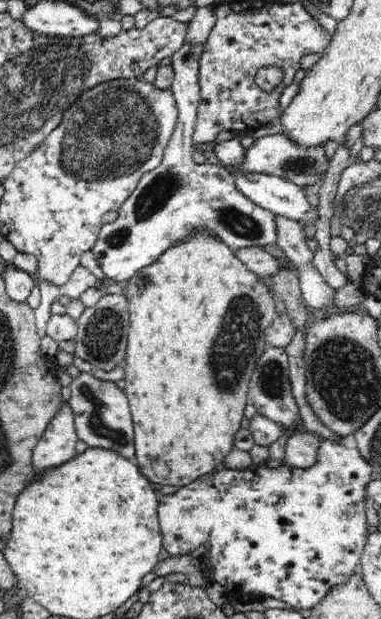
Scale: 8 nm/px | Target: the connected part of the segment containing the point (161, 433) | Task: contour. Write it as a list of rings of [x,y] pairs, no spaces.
[[[202,231],[202,233],[198,233],[196,237],[192,237],[190,241],[184,241],[184,243],[178,243],[178,245],[174,245],[174,247],[170,247],[168,251],[164,251],[154,263],[148,265],[148,267],[142,267],[140,271],[137,271],[136,274],[132,276],[132,279],[128,279],[123,285],[124,294],[127,296],[127,302],[129,305],[129,329],[128,329],[128,340],[127,340],[127,352],[125,361],[123,363],[123,368],[125,371],[124,376],[124,388],[123,392],[127,395],[129,399],[129,406],[131,409],[131,416],[133,419],[133,430],[136,431],[136,435],[134,435],[134,447],[135,447],[135,462],[141,471],[141,474],[151,483],[158,483],[160,485],[172,485],[172,487],[182,487],[184,485],[188,485],[188,483],[192,483],[192,481],[196,481],[198,477],[202,475],[209,474],[212,472],[216,465],[220,465],[222,463],[222,459],[234,449],[234,437],[236,437],[236,433],[238,433],[238,429],[240,429],[240,425],[242,425],[242,419],[244,419],[244,408],[246,407],[246,398],[249,390],[249,383],[251,380],[252,372],[256,367],[256,363],[258,359],[260,359],[260,355],[262,355],[264,349],[268,346],[268,343],[265,339],[267,328],[270,323],[276,319],[276,299],[274,298],[276,295],[272,294],[272,290],[270,290],[270,286],[268,286],[268,282],[264,282],[264,278],[260,275],[256,275],[252,273],[245,265],[240,261],[233,252],[233,249],[228,247],[225,243],[222,243],[217,237],[212,237]]]

